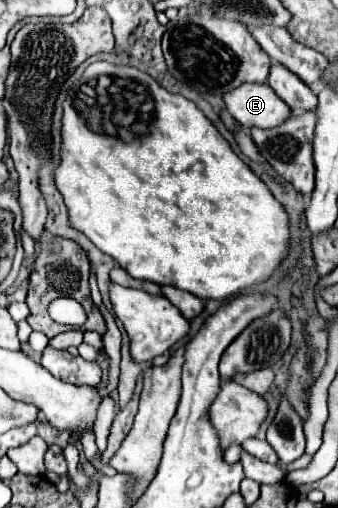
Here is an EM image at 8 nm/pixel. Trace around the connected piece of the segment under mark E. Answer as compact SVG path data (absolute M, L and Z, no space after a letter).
M243 83L241 87L225 93L223 99L229 113L243 129L277 127L293 115L289 105L285 105L267 83Z

